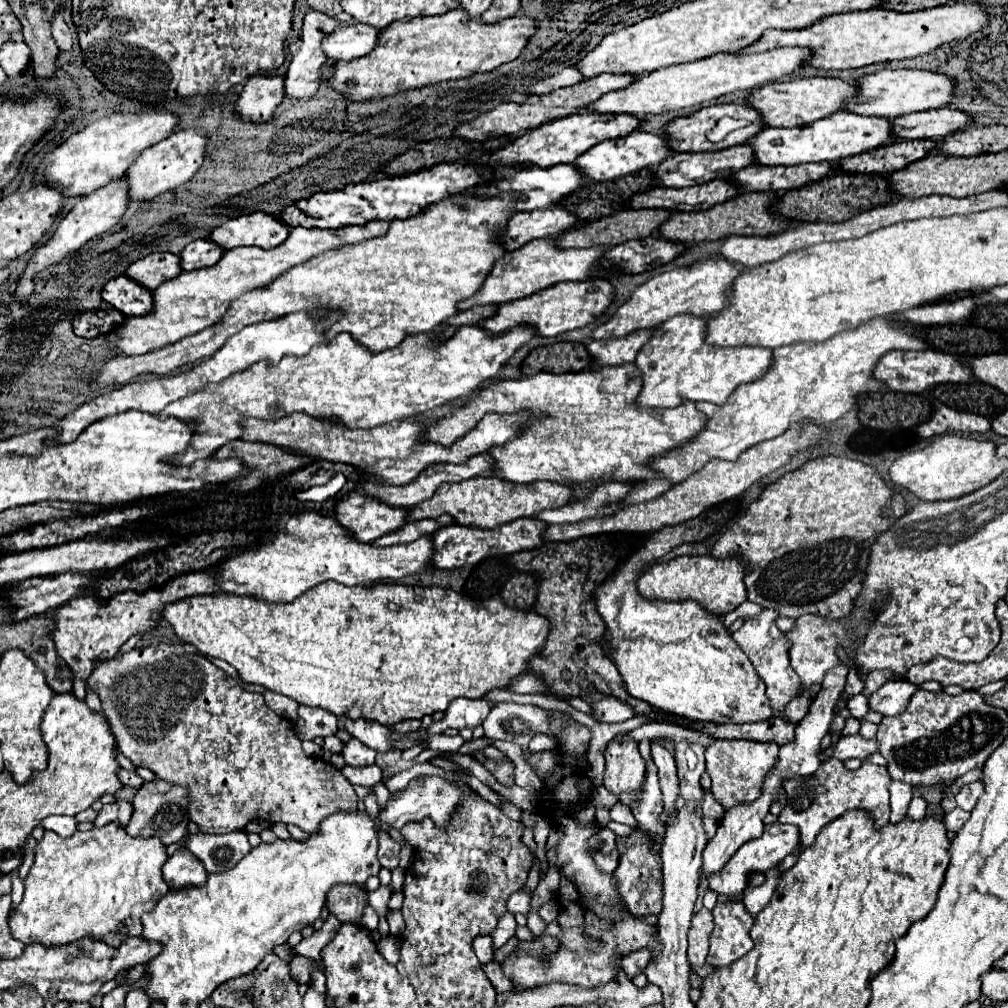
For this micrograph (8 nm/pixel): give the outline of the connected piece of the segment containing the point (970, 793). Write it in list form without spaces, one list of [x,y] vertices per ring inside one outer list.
[[[977,780],[977,782],[971,782],[971,784],[965,784],[957,794],[955,794],[955,800],[957,800],[957,806],[961,810],[967,810],[971,812],[977,804],[977,798],[981,796],[981,788],[983,788],[983,782]]]

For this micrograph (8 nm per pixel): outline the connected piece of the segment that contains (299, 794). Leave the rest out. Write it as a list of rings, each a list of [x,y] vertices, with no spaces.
[[[157,644],[157,646],[145,646],[145,648],[135,648],[131,652],[117,652],[117,656],[97,664],[93,672],[87,678],[87,688],[93,690],[99,700],[101,700],[101,712],[105,714],[111,732],[117,740],[117,746],[125,758],[129,758],[135,766],[149,768],[157,778],[169,780],[171,784],[179,786],[189,786],[189,818],[199,826],[201,832],[205,834],[229,834],[229,832],[239,832],[245,828],[247,822],[251,820],[267,820],[271,824],[283,822],[283,824],[293,824],[299,826],[307,834],[317,834],[319,832],[319,822],[331,816],[333,812],[355,812],[357,810],[357,794],[353,784],[343,776],[341,770],[337,770],[333,764],[327,764],[321,758],[311,758],[305,756],[301,748],[301,740],[295,736],[295,728],[289,720],[283,716],[275,714],[271,708],[267,708],[263,694],[247,692],[243,690],[227,672],[219,670],[213,666],[205,656],[197,652],[185,652],[181,646],[175,644]]]

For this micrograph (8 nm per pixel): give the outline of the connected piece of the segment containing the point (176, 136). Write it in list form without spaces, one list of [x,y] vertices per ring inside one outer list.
[[[185,128],[179,132],[173,132],[173,136],[165,138],[161,144],[155,144],[147,148],[129,168],[127,180],[129,180],[129,198],[131,200],[151,200],[163,192],[169,192],[187,180],[193,178],[193,174],[201,168],[201,156],[207,148],[207,132],[205,128]]]

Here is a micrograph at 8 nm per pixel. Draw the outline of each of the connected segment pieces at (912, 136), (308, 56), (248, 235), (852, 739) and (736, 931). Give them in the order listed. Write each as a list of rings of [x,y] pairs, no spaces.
[[[939,108],[939,110],[923,110],[923,112],[913,112],[893,118],[893,132],[897,132],[901,140],[941,140],[941,136],[949,136],[951,132],[957,132],[967,124],[969,124],[969,116],[965,112]]]
[[[307,12],[305,18],[303,18],[303,32],[301,32],[301,38],[293,44],[293,60],[289,64],[289,70],[287,70],[287,76],[285,76],[285,92],[289,98],[293,100],[303,100],[303,98],[311,98],[321,80],[323,80],[323,68],[327,64],[327,56],[321,48],[321,42],[325,36],[329,36],[335,28],[339,26],[339,22],[327,14],[321,14],[321,12]]]
[[[253,212],[217,226],[209,234],[209,240],[223,250],[231,250],[235,246],[259,246],[267,250],[279,246],[289,236],[289,230],[291,228],[279,218]]]
[[[861,734],[841,736],[837,746],[825,750],[827,756],[833,756],[837,760],[847,760],[847,758],[867,760],[873,752],[877,752],[877,738],[863,738]]]
[[[741,900],[721,902],[713,910],[715,928],[711,932],[711,948],[707,964],[729,966],[753,948],[749,930],[753,926],[753,916],[745,912]]]

